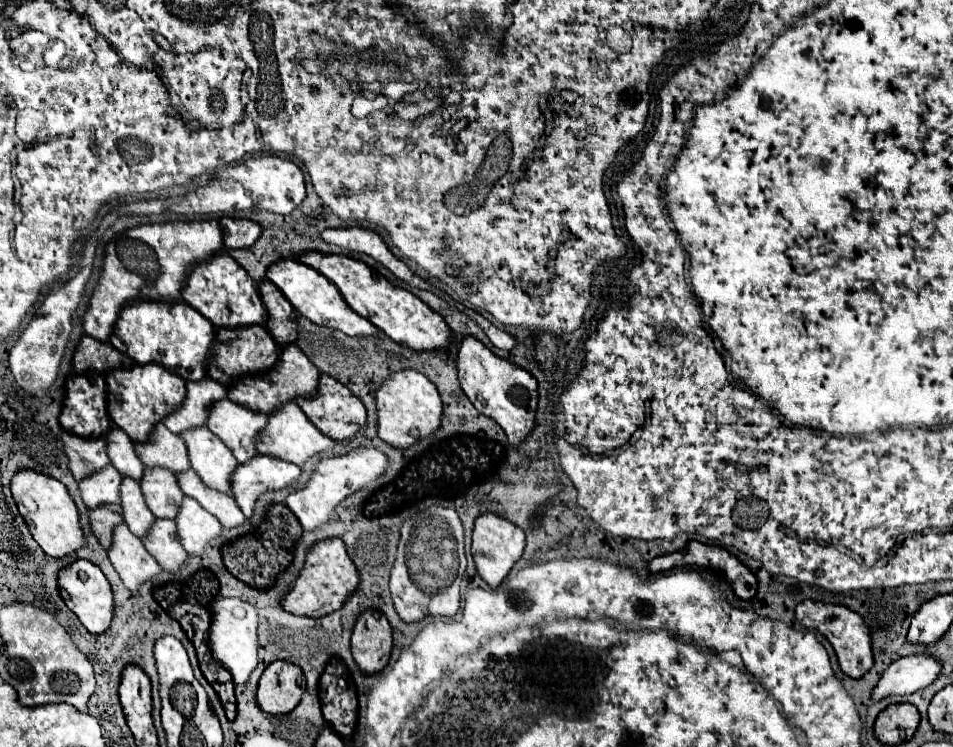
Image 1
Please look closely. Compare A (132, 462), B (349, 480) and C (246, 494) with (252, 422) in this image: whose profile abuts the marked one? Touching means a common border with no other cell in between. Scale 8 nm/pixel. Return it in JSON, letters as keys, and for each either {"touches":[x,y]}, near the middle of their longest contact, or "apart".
{"A":"apart","B":"apart","C":{"touches":[248,459]}}

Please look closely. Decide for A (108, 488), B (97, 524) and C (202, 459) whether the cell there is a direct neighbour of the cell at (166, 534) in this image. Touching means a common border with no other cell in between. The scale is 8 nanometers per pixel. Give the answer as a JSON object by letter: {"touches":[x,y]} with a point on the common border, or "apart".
{"A":"apart","B":"apart","C":"apart"}

